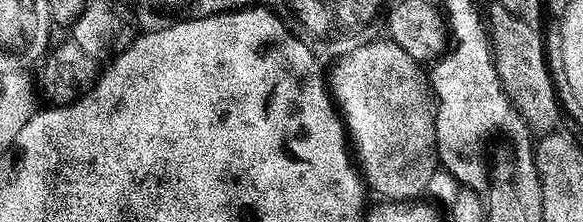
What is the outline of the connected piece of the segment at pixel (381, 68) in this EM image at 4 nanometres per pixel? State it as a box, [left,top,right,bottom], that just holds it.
[328,37,439,201]

